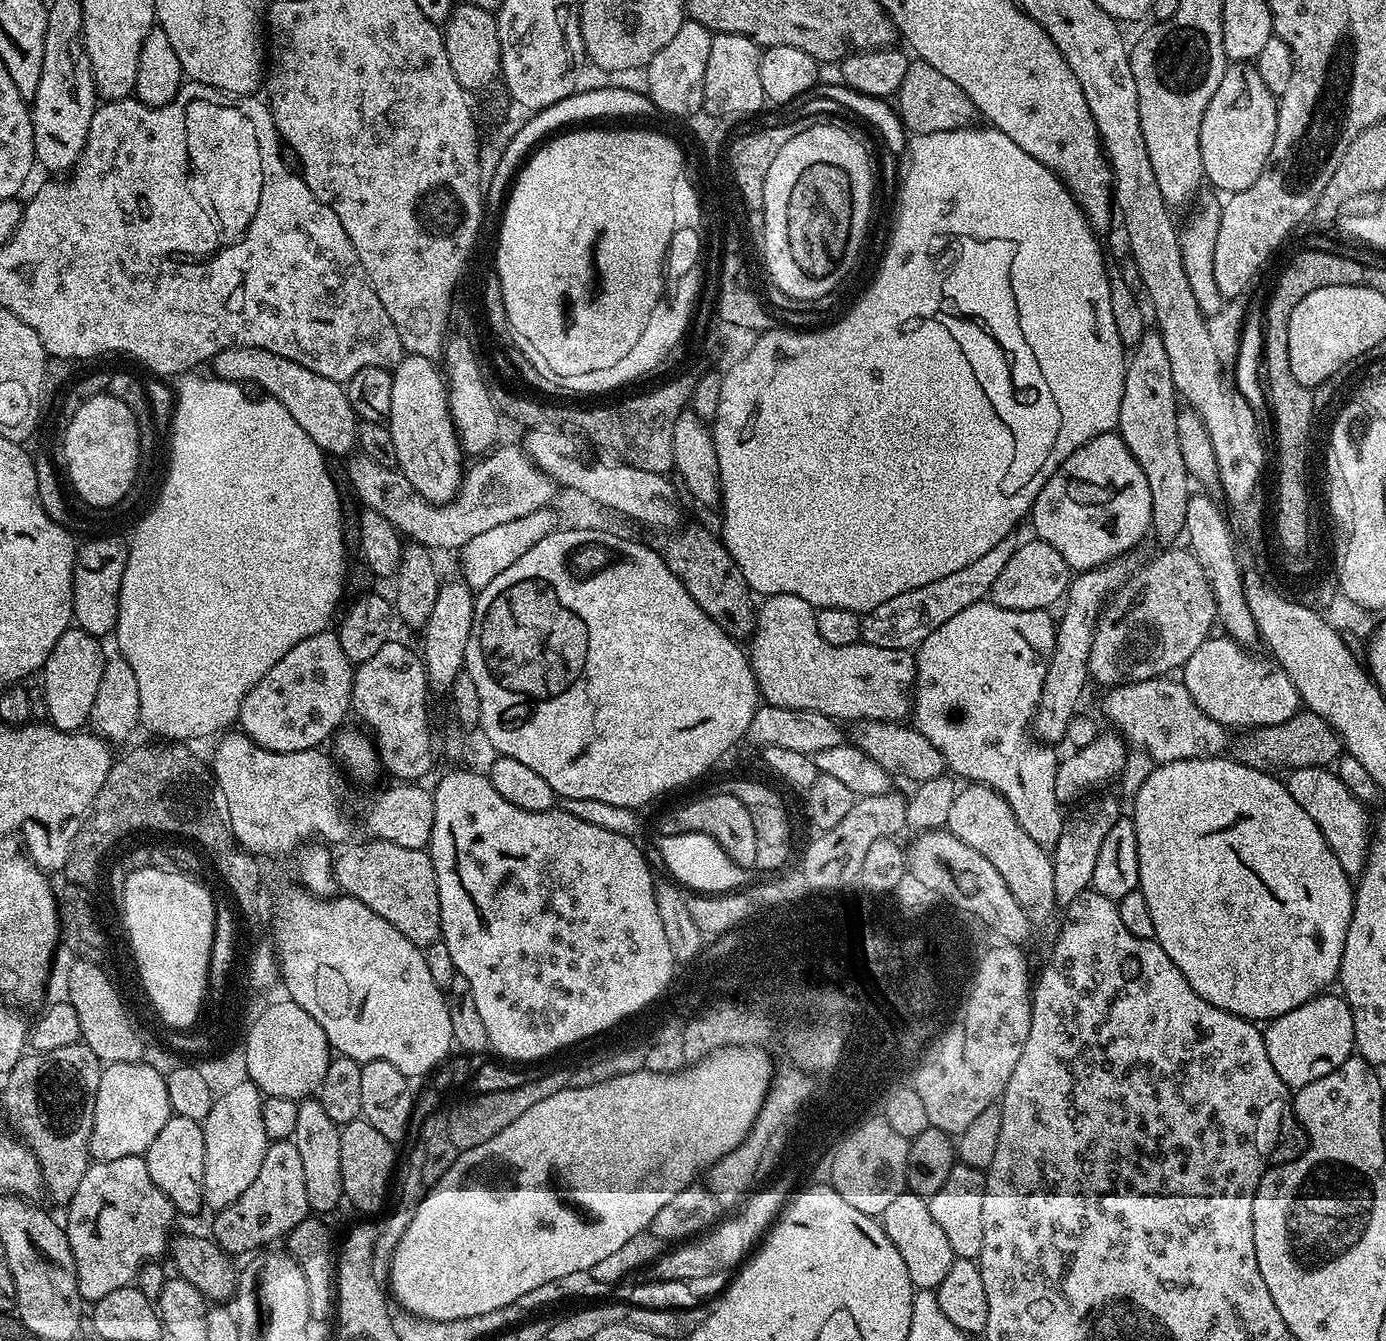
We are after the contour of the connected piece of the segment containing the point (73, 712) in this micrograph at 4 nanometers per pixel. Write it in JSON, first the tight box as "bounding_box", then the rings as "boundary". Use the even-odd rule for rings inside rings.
{"bounding_box":[42,626,106,732],"boundary":[[[79,626],[67,628],[54,642],[54,650],[46,658],[42,669],[44,676],[44,704],[48,707],[47,719],[63,732],[81,731],[92,719],[94,698],[98,694],[98,682],[102,682],[102,670],[106,653],[99,639]]]}

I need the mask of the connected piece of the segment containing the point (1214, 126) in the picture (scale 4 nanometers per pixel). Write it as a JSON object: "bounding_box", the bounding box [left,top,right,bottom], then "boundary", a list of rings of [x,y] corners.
{"bounding_box":[1200,63,1277,194],"boundary":[[[1229,63],[1218,90],[1214,90],[1214,98],[1210,98],[1210,106],[1202,114],[1200,149],[1207,183],[1231,194],[1258,182],[1258,174],[1262,174],[1274,146],[1277,107],[1277,97],[1262,82],[1255,63]]]}

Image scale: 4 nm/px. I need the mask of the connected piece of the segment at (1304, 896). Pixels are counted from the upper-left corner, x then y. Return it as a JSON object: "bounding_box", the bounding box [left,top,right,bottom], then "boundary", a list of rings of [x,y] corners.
{"bounding_box":[1130,755,1354,1022],"boundary":[[[1223,755],[1162,764],[1153,767],[1150,778],[1146,778],[1146,782],[1142,782],[1142,786],[1136,791],[1130,813],[1134,834],[1138,838],[1138,891],[1146,898],[1146,906],[1150,906],[1154,939],[1160,943],[1162,950],[1166,950],[1166,954],[1170,954],[1170,962],[1174,962],[1174,966],[1182,970],[1186,982],[1190,982],[1192,989],[1203,1000],[1210,1002],[1215,1008],[1253,1022],[1277,1020],[1282,1014],[1321,995],[1327,989],[1324,987],[1339,977],[1354,899],[1353,881],[1342,870],[1342,862],[1338,862],[1326,838],[1322,838],[1322,830],[1318,830],[1314,818],[1310,818],[1310,814],[1306,814],[1306,810],[1302,810],[1302,806],[1294,802],[1294,794],[1290,794],[1287,783],[1283,779],[1275,780],[1272,776],[1275,775],[1271,771],[1251,768]]]}

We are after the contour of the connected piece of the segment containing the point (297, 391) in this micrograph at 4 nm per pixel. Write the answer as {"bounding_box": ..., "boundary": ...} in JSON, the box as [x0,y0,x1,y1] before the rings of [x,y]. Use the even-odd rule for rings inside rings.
{"bounding_box":[210,346,357,457],"boundary":[[[230,346],[222,350],[210,361],[215,379],[225,380],[231,384],[249,386],[257,384],[265,388],[267,395],[273,400],[282,402],[286,410],[290,410],[290,418],[314,438],[316,445],[329,457],[347,457],[357,447],[357,419],[348,401],[345,385],[338,380],[322,378],[322,374],[314,374],[314,370],[306,370],[298,362],[290,358],[282,358],[282,354],[274,354],[274,350],[262,350],[258,346]]]}

